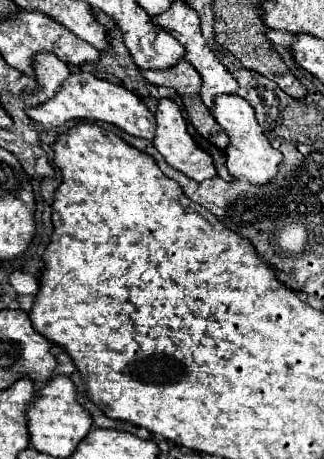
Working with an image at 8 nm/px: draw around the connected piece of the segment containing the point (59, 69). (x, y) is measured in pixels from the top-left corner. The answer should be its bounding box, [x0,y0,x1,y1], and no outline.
[32,53,70,95]

